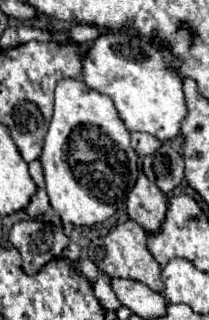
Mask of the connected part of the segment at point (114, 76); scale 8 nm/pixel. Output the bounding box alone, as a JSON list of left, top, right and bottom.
[82,31,186,141]

